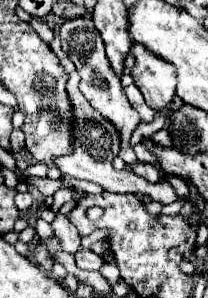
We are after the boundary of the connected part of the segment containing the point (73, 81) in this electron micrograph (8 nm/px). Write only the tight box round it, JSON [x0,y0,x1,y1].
[56,72,176,204]

